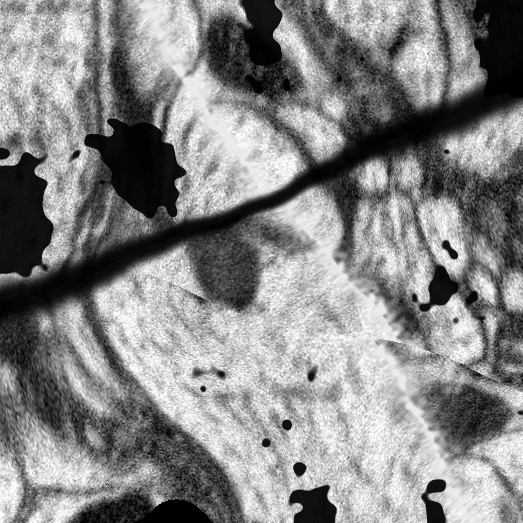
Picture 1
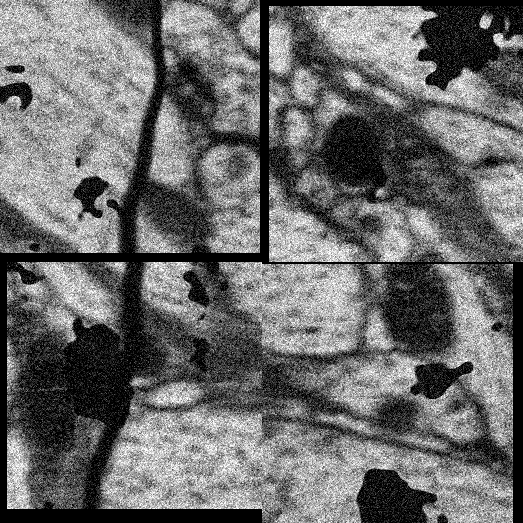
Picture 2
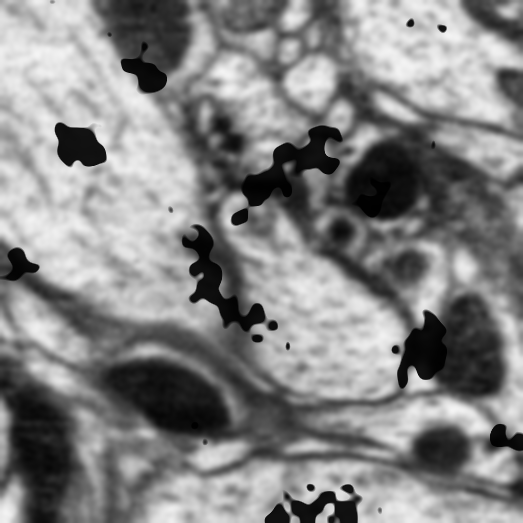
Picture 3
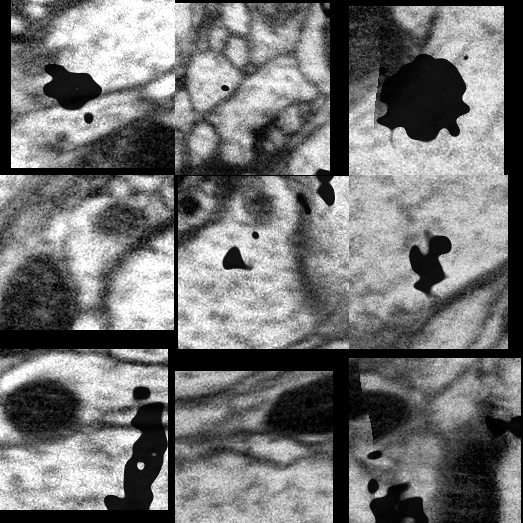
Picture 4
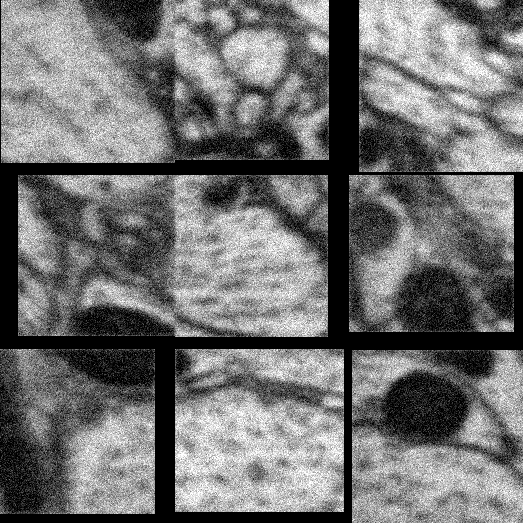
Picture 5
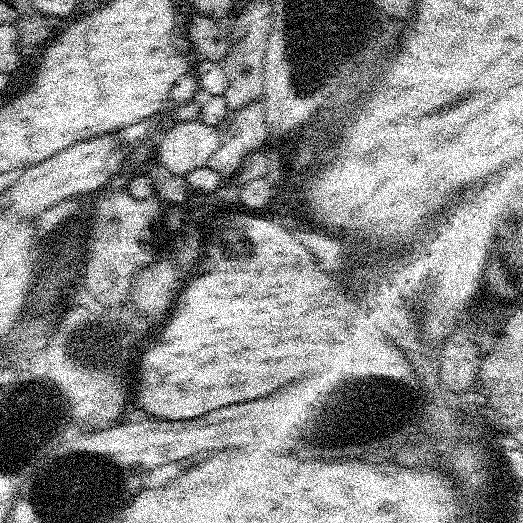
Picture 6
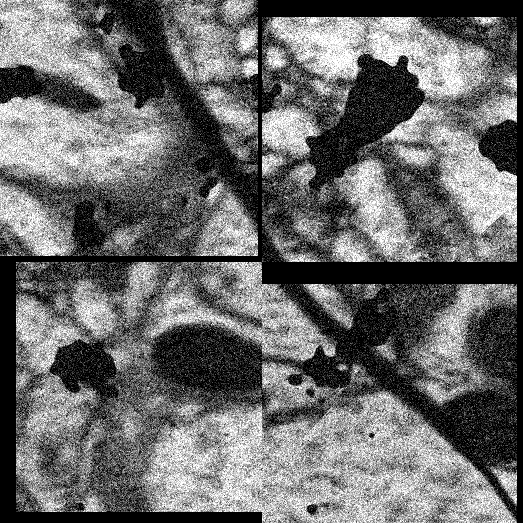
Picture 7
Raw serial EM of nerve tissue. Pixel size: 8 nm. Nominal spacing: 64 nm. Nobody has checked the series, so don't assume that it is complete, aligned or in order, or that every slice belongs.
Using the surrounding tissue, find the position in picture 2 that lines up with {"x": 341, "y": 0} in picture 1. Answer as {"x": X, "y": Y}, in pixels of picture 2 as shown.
{"x": 518, "y": 218}

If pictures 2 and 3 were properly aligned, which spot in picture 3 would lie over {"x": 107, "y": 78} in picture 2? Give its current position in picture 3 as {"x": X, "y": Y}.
{"x": 115, "y": 123}

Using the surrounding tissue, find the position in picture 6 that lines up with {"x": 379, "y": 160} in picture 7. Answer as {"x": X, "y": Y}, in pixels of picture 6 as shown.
{"x": 106, "y": 202}

